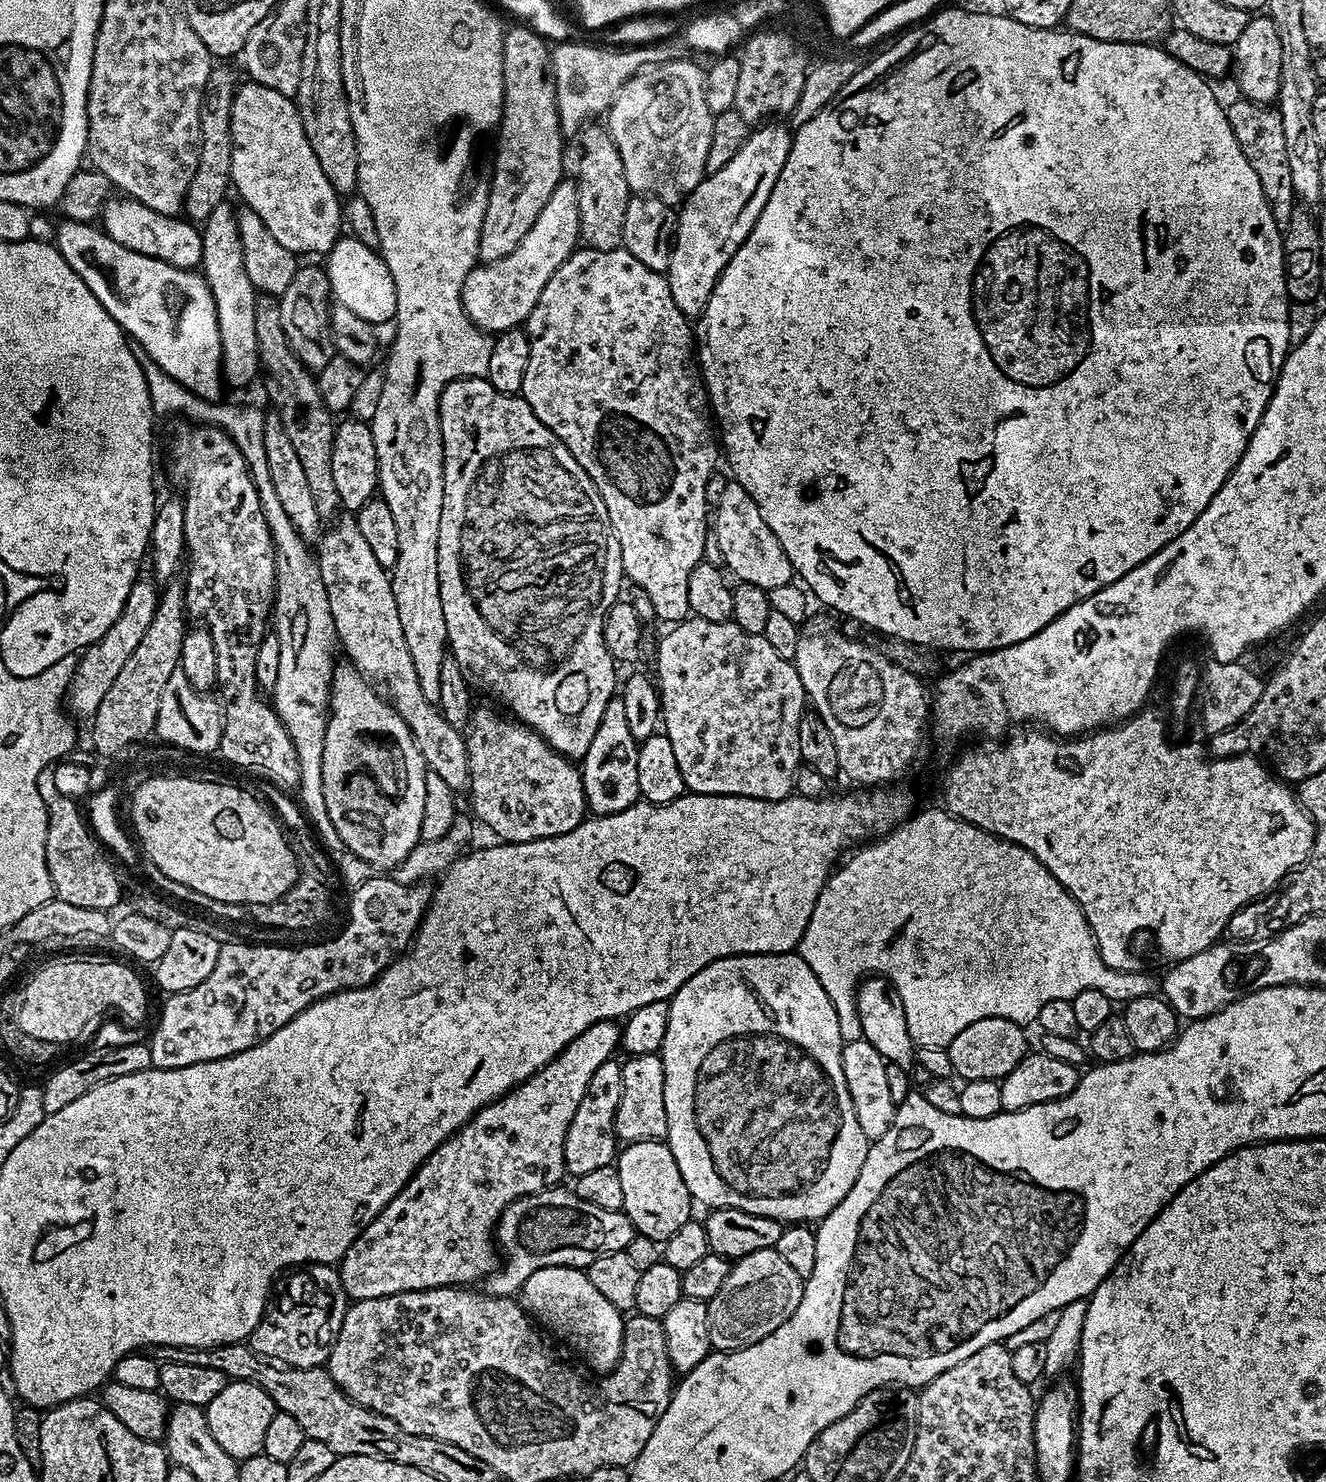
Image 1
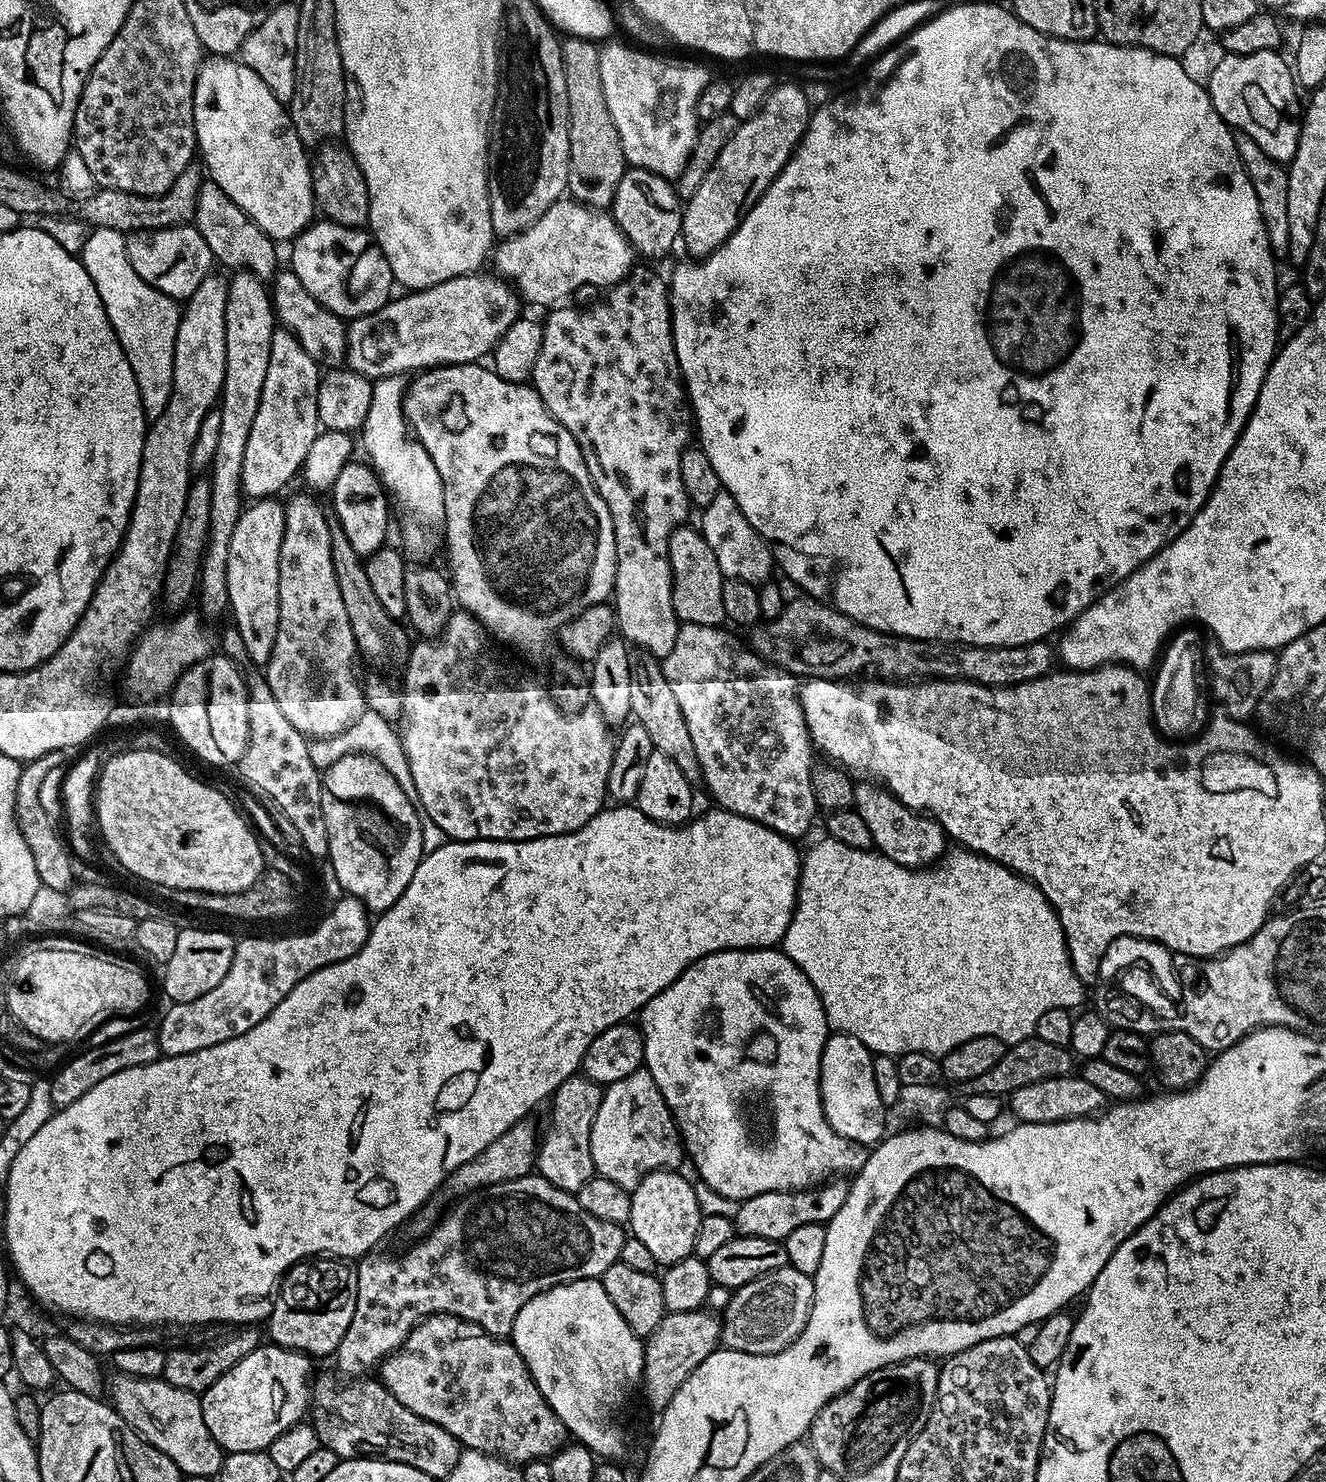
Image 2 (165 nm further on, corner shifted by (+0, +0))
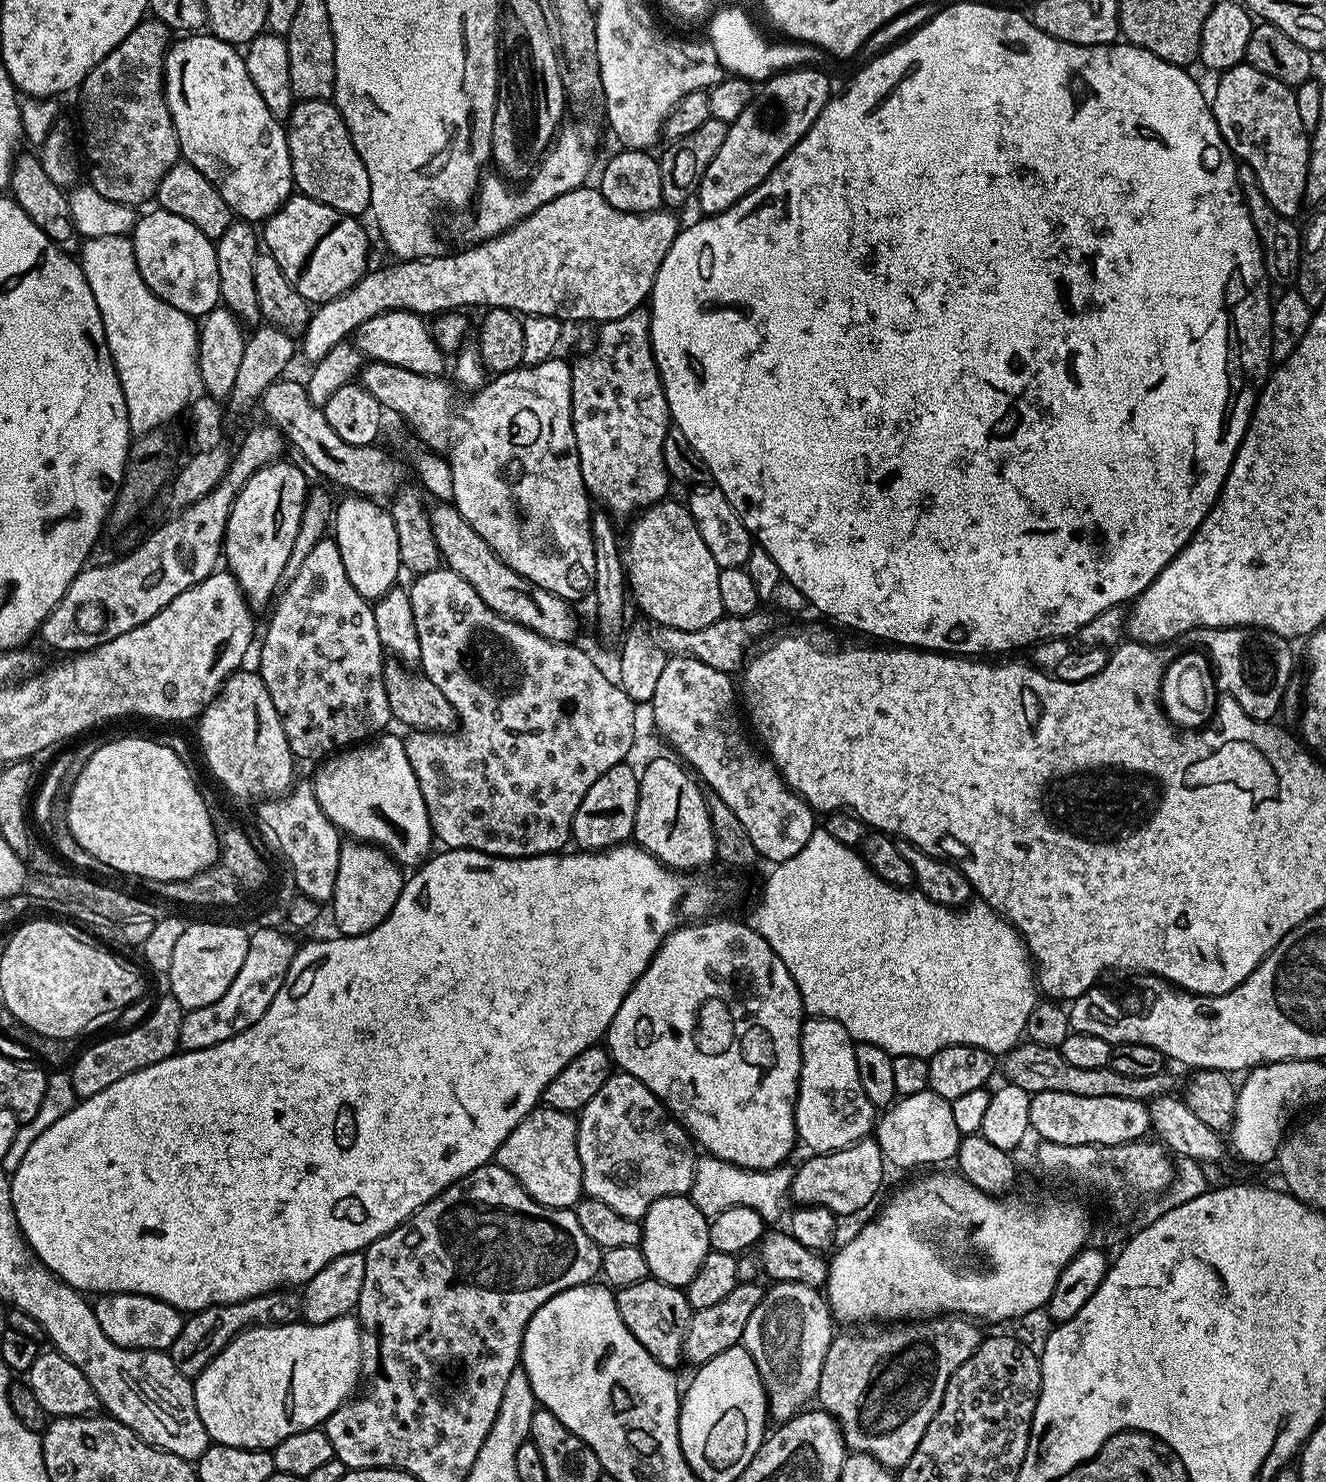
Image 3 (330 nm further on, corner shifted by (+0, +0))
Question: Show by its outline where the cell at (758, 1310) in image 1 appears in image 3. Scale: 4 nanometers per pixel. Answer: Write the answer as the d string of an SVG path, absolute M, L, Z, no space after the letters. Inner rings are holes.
M798 1282L773 1283L771 1287L765 1291L762 1302L754 1306L754 1314L750 1314L749 1320L746 1321L742 1346L751 1356L764 1383L764 1393L768 1396L769 1417L773 1421L783 1422L801 1411L807 1405L804 1403L811 1396L813 1399L820 1391L822 1362L834 1335L834 1317L827 1299L815 1288Z

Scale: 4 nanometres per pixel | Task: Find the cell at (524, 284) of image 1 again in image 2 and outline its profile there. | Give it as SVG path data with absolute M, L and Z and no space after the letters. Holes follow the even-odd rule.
M469 274L455 276L438 286L423 290L408 290L381 306L374 314L360 316L347 325L347 367L375 382L382 376L404 376L446 364L480 362L491 353L496 343L510 330L515 320L521 319L522 301L515 288L499 275Z

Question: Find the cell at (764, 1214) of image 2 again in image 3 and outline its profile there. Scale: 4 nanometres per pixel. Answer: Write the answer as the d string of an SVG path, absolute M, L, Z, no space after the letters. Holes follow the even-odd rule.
M865 1138L850 1145L849 1148L840 1148L836 1152L821 1152L809 1155L809 1160L792 1174L792 1187L790 1189L790 1200L793 1205L807 1206L810 1208L829 1208L836 1213L837 1217L852 1216L860 1212L876 1196L880 1183L884 1180L886 1163L879 1143L875 1138Z

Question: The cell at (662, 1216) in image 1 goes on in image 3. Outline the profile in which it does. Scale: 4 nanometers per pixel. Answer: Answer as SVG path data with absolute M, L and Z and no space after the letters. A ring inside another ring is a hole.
M691 1195L658 1198L658 1202L646 1210L642 1221L644 1233L639 1243L646 1254L646 1266L651 1279L687 1289L694 1274L698 1274L698 1266L702 1266L702 1258L706 1258L710 1251L708 1222L709 1217L704 1216L698 1206L694 1206Z

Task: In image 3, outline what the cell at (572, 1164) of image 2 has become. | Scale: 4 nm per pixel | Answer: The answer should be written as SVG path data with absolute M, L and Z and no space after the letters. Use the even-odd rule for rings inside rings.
M537 1106L530 1114L526 1114L526 1118L522 1118L522 1122L518 1122L518 1126L514 1126L506 1142L498 1146L494 1157L495 1163L500 1164L502 1170L514 1174L514 1178L526 1190L526 1194L530 1194L530 1198L537 1200L542 1206L575 1209L576 1203L584 1196L582 1162L578 1158L577 1123L577 1117L573 1113L554 1110L547 1106Z

